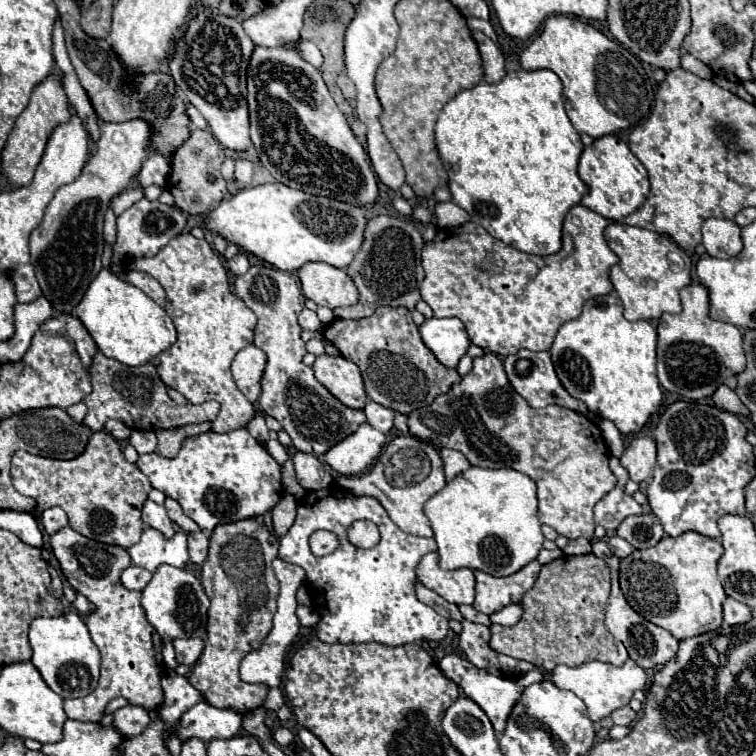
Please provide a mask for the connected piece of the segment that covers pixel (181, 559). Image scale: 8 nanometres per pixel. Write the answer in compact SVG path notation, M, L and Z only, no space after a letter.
M146 528L142 532L140 542L134 544L128 552L136 566L142 566L150 572L156 572L160 564L182 568L190 562L186 548L186 534L182 530L178 530L172 538L166 538L162 532Z

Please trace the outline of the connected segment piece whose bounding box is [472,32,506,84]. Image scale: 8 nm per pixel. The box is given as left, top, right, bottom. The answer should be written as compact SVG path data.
M472 32L472 38L478 46L478 52L482 56L482 62L484 62L484 78L488 84L494 84L494 82L500 82L504 78L504 56L502 52L498 50L498 46L486 38L482 32Z

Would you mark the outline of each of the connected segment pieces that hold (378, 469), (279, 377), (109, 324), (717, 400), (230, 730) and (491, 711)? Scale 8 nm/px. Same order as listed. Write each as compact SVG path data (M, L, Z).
M396 436L364 476L340 476L338 484L354 496L372 496L384 506L392 522L408 534L430 538L434 532L422 512L424 502L446 486L442 460L436 448L414 436Z
M250 266L246 274L236 276L234 280L234 292L240 300L244 300L244 304L258 316L258 326L254 332L254 344L266 352L268 362L266 362L266 370L262 376L262 394L260 394L260 410L272 418L276 418L282 428L288 432L288 436L292 438L292 446L296 452L308 452L314 456L322 456L326 454L326 450L330 450L330 446L336 446L338 442L342 442L342 438L350 436L354 430L358 430L360 424L366 422L366 416L362 410L352 410L348 406L344 406L340 400L336 400L316 378L310 366L302 364L302 356L306 354L306 344L300 340L300 324L298 324L298 314L304 310L304 294L296 282L296 278L288 272L282 272L274 266Z
M102 268L92 280L82 302L76 306L74 316L84 324L104 356L126 366L142 366L176 342L176 328L164 308L148 298L140 288L124 282L106 268Z
M724 384L714 392L712 400L720 410L726 410L726 412L732 412L732 414L738 414L738 416L748 416L748 408L740 402L738 394Z
M202 700L182 714L178 728L172 728L172 732L178 732L180 740L188 740L194 736L204 742L210 742L214 738L236 736L240 726L242 714L230 708L214 708L212 704Z
M444 656L444 658L440 660L440 670L442 670L452 682L458 684L458 688L464 692L466 698L474 700L474 702L486 712L486 716L490 718L490 722L492 722L492 726L494 726L494 732L496 732L498 736L504 732L504 728L506 728L506 718L508 718L508 714L512 712L514 704L518 702L522 690L524 690L526 686L530 686L532 682L540 682L540 680L544 678L542 670L530 670L530 672L526 672L524 676L520 676L518 680L498 678L498 676L486 672L486 670L478 670L474 664L470 664L470 662L468 662L466 658L462 658L462 656Z

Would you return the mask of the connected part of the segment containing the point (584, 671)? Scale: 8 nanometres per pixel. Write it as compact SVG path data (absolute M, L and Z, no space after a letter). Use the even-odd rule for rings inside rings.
M626 660L624 666L612 666L606 662L586 662L578 668L570 666L556 666L550 674L550 680L564 690L574 692L588 708L588 716L592 722L600 722L604 716L610 716L616 708L628 706L636 690L644 690L646 686L646 672L634 662Z

